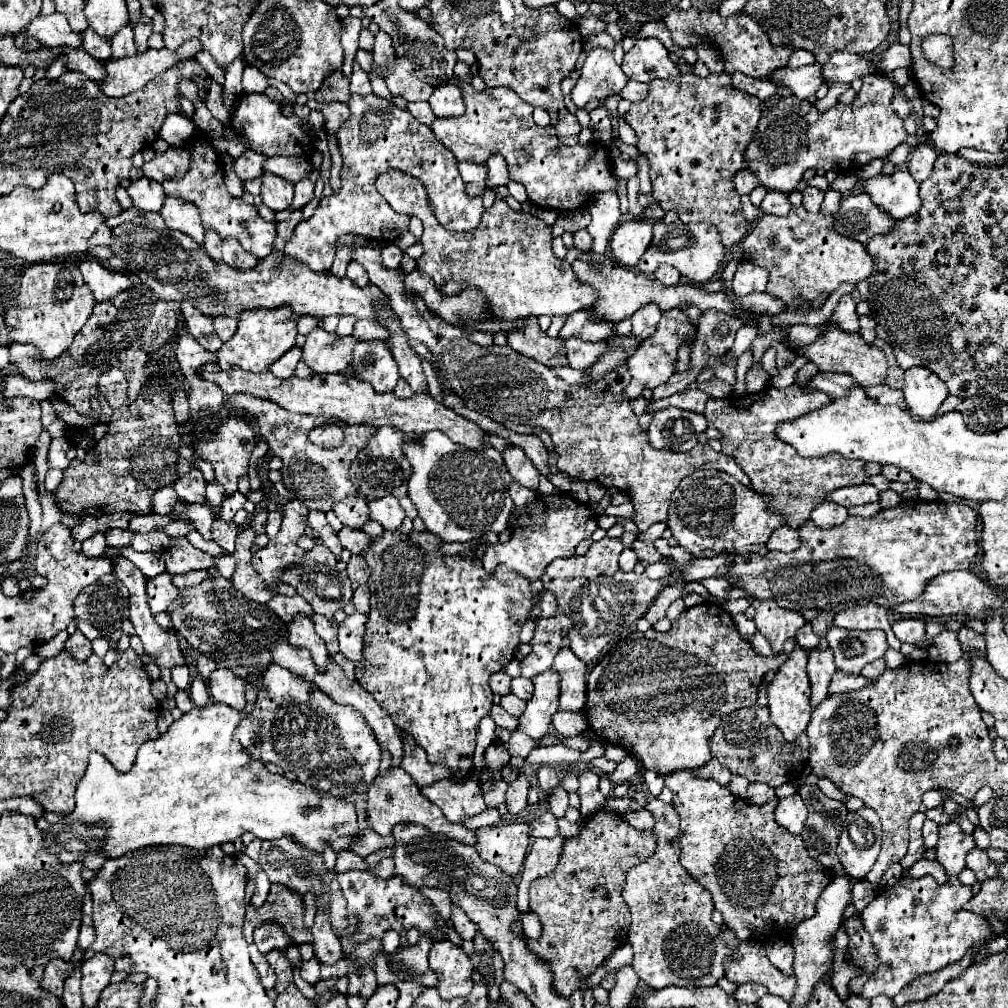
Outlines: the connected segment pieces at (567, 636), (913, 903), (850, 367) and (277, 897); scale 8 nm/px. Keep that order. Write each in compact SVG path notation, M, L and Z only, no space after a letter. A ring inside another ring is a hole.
M601 539L589 547L585 555L573 555L567 559L555 559L551 565L547 565L541 581L545 591L553 593L557 599L557 613L553 617L541 617L535 627L535 635L531 639L531 653L521 659L521 675L523 677L535 677L547 669L551 669L553 657L557 655L559 649L569 647L581 661L591 663L595 661L605 649L611 645L623 641L627 637L627 625L633 625L639 617L645 615L645 611L651 607L655 597L659 595L659 589L665 585L663 581L651 581L645 573L625 573L619 569L617 559L619 559L619 545L621 539Z
M931 875L919 879L901 877L897 885L881 889L861 911L863 927L871 935L879 961L875 975L865 983L863 995L867 999L875 995L895 997L919 975L957 963L971 947L987 941L993 935L991 923L963 909L971 897L971 887L963 885L957 877L947 879L943 885L937 885Z
M829 329L825 335L819 335L815 343L811 345L801 345L799 353L807 355L809 361L813 361L823 373L833 371L833 373L849 373L859 385L863 387L873 387L873 385L885 385L883 377L887 375L887 357L885 353L875 347L865 343L859 333L847 333L841 329Z
M271 885L271 893L267 895L267 901L261 909L249 907L249 921L255 927L263 921L277 921L285 927L285 931L297 944L311 943L312 933L304 926L303 921L303 897L291 895L289 889L283 889L283 885Z

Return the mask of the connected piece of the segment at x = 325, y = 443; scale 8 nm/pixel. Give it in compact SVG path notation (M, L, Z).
M323 423L309 433L309 439L319 447L333 449L333 447L339 447L343 443L343 431L335 423Z

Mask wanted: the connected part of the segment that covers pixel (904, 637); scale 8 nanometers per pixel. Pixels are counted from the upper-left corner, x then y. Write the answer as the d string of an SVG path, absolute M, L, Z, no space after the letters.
M905 617L893 623L893 633L901 643L921 643L927 639L925 619L921 617Z

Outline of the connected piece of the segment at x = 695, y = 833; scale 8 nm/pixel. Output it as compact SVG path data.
M675 771L665 777L665 785L673 791L673 809L681 817L679 861L695 881L709 889L715 909L723 915L725 925L731 927L739 939L767 941L779 937L779 933L787 931L791 923L801 923L815 915L817 899L825 885L829 885L833 873L809 857L801 837L787 833L787 829L775 823L773 809L777 801L769 801L761 807L751 805L713 779L697 779L693 771Z

